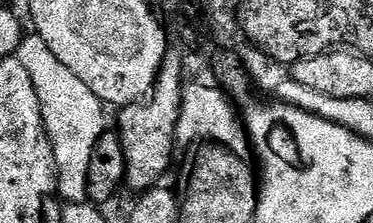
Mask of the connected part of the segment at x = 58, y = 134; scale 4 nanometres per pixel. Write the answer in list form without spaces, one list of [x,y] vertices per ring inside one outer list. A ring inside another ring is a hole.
[[[36,35],[22,36],[21,46],[18,47],[16,57],[19,63],[23,63],[24,70],[31,77],[31,83],[35,85],[35,95],[39,97],[39,107],[41,108],[41,123],[43,132],[49,136],[49,142],[53,148],[53,158],[57,164],[57,187],[56,196],[62,197],[65,203],[81,203],[87,198],[87,163],[91,161],[91,147],[106,132],[105,113],[103,103],[87,87],[87,83],[82,83],[69,68],[63,67],[59,59],[55,59],[51,47],[43,43],[43,39]]]

